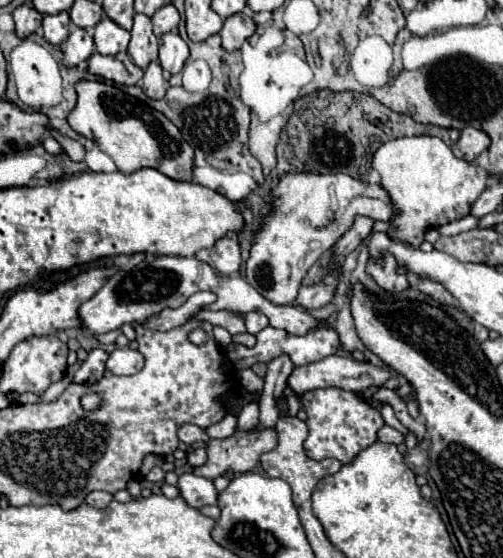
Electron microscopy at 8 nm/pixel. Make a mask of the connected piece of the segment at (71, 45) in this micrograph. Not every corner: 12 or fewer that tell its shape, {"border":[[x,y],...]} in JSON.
{"border":[[73,28],[63,46],[63,64],[79,66],[95,52],[93,36]]}

